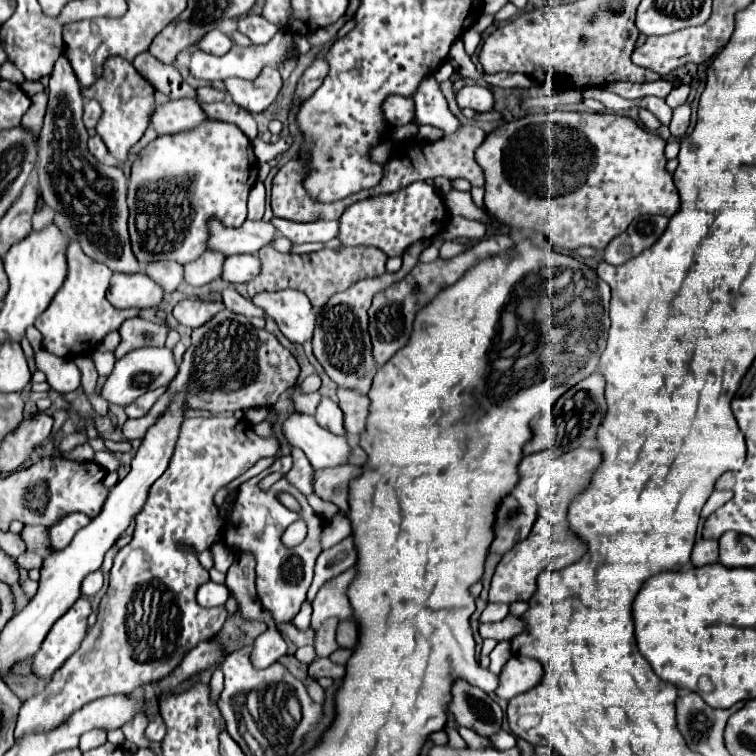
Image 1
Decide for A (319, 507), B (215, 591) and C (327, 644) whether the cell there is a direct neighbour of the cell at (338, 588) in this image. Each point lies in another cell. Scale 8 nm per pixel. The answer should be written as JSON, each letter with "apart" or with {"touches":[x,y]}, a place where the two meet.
{"A":"apart","B":"apart","C":{"touches":[326,619]}}

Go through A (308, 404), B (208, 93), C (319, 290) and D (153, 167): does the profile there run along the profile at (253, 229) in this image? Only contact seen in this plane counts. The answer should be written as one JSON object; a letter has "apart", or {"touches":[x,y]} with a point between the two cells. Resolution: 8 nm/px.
{"A":"apart","B":"apart","C":{"touches":[262,247]},"D":{"touches":[223,225]}}

